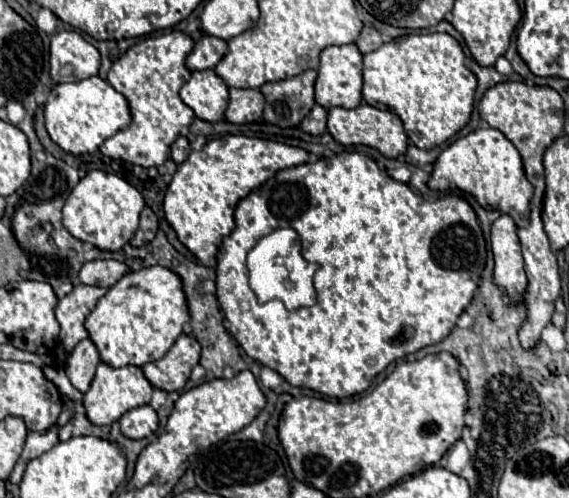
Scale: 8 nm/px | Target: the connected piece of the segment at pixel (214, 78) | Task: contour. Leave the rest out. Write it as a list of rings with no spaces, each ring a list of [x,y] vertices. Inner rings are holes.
[[[214,70],[192,72],[192,78],[180,90],[180,98],[200,120],[218,122],[228,106],[228,86]]]

